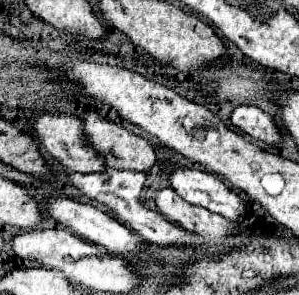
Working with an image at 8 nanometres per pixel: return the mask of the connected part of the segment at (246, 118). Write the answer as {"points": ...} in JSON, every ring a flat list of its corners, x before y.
{"points":[[238,106,238,108,234,108,230,120,238,130,242,130,244,134,248,134,256,140,262,140,270,146,280,144,280,132,278,132,272,116,268,116,266,112,262,112,256,106]]}

